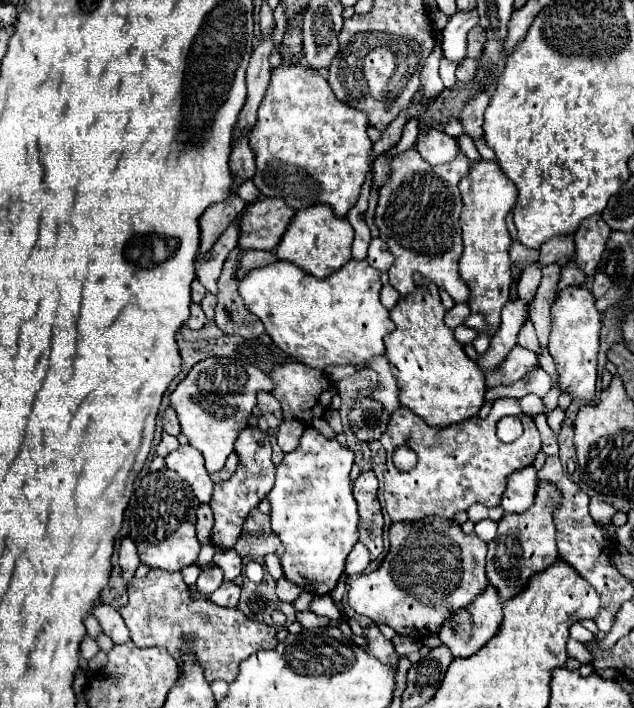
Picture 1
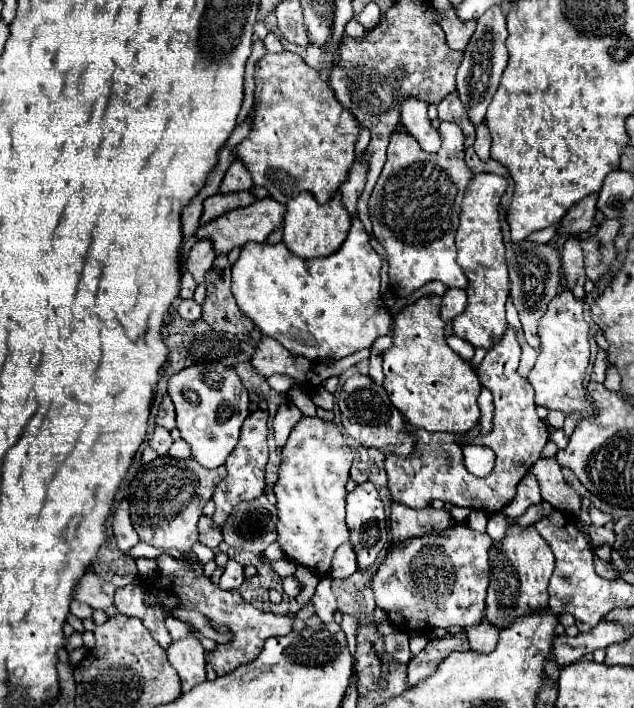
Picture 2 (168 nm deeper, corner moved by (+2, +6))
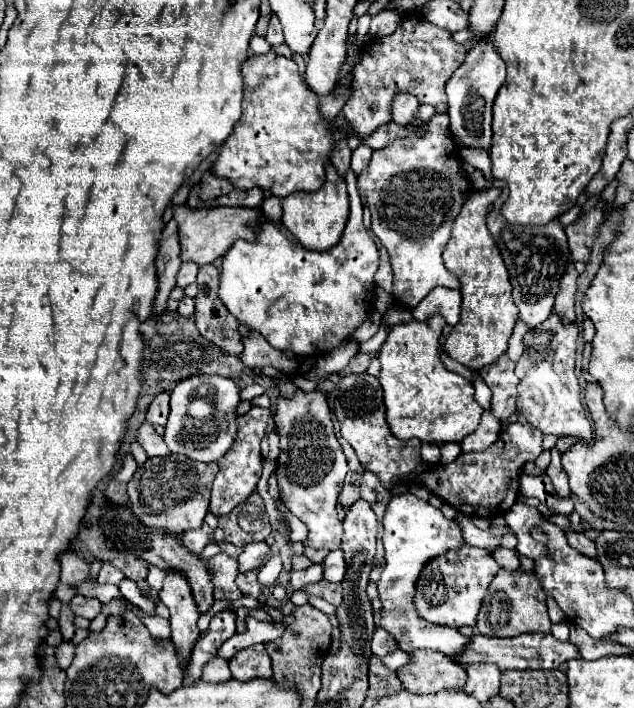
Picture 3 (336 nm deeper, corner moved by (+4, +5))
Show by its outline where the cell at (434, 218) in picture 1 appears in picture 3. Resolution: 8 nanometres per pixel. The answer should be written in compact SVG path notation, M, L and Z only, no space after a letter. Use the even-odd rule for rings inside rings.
M436 113L428 121L428 133L414 139L396 139L384 149L372 153L370 165L358 177L358 191L366 199L372 215L372 231L388 249L392 271L394 271L394 299L414 309L434 287L458 289L460 281L442 263L442 251L452 235L452 225L472 193L470 181L462 175L462 163L458 157L458 147L448 127L448 115Z

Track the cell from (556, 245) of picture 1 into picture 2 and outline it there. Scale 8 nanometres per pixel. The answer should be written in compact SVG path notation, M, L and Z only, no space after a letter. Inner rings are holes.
M590 194L586 198L582 198L580 202L576 202L566 216L562 218L562 224L558 228L558 232L562 236L570 236L570 234L586 234L592 226L594 226L594 212L596 212L596 200L598 194Z

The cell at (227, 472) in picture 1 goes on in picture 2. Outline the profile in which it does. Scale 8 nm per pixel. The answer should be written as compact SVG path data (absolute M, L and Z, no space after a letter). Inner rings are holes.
M158 456L150 464L144 464L128 484L128 502L132 524L142 542L156 548L190 552L198 540L198 518L202 508L212 498L216 484L222 480L222 468L206 470L194 458L176 460L172 456Z

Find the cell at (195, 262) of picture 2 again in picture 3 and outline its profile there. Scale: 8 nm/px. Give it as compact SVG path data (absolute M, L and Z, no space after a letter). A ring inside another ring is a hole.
M184 261L180 271L178 271L178 283L180 287L188 287L192 283L196 283L196 273L198 273L198 265L192 261Z

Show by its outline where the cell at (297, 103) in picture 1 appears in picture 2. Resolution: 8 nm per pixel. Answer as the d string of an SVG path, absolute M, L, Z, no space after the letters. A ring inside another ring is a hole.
M278 52L278 54L264 54L256 62L254 72L254 110L250 116L250 134L236 146L236 158L246 166L250 172L254 186L268 188L270 196L286 204L290 198L298 196L300 192L310 192L320 204L330 200L330 196L342 186L346 178L346 170L354 164L354 142L358 136L358 122L354 116L342 108L342 104L334 98L330 86L320 78L318 70L310 68L298 54L292 52Z

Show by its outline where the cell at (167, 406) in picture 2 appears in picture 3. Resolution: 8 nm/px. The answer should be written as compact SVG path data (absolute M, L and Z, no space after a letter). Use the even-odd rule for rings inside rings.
M160 393L154 397L150 409L148 409L148 415L146 415L146 421L152 423L152 425L166 425L168 421L168 413L170 413L170 393Z

